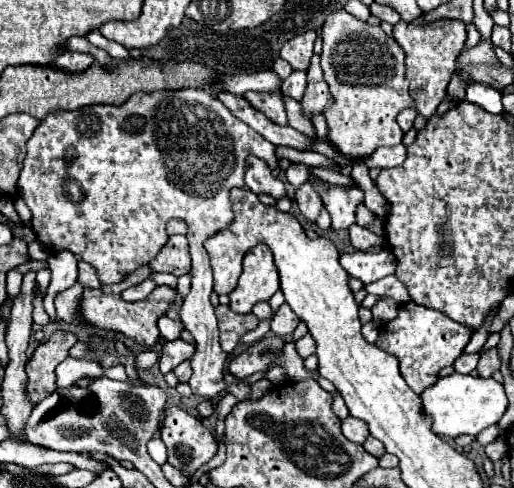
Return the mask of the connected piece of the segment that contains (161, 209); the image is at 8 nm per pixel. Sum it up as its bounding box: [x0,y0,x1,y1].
[18,87,278,399]

